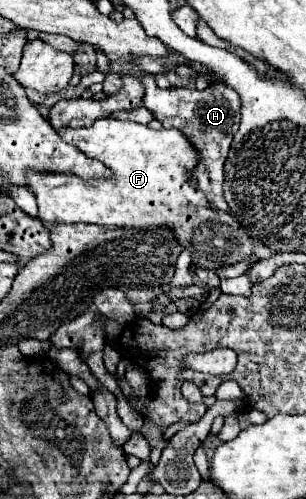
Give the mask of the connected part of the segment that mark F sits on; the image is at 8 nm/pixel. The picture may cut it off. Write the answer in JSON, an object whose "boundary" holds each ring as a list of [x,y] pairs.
{"boundary":[[[97,119],[89,127],[63,127],[57,131],[63,141],[71,141],[79,151],[91,159],[99,159],[107,165],[113,175],[107,179],[81,179],[73,173],[27,173],[27,189],[37,197],[39,219],[47,223],[97,223],[105,227],[139,227],[147,229],[151,225],[169,225],[175,229],[177,239],[183,247],[191,251],[191,259],[201,267],[227,267],[241,259],[247,259],[253,251],[253,239],[237,225],[237,221],[227,213],[217,213],[209,209],[205,195],[197,195],[197,187],[191,183],[191,167],[197,163],[197,153],[193,145],[177,129],[151,129],[135,121],[119,119]]]}

